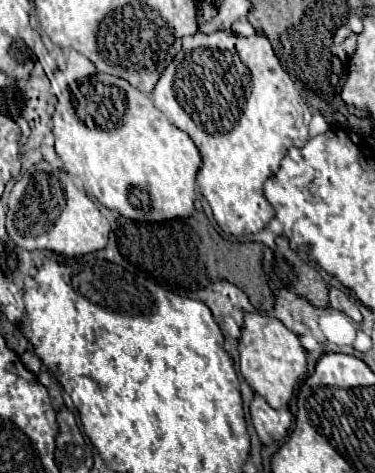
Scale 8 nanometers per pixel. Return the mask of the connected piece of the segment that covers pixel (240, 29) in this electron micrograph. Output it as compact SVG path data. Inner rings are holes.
M246 19L236 21L232 25L231 30L234 35L241 37L248 37L255 33L255 29Z

